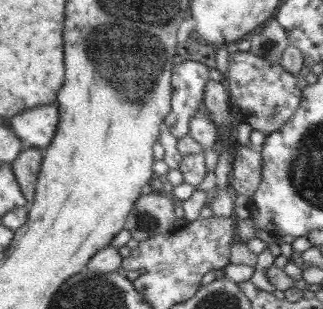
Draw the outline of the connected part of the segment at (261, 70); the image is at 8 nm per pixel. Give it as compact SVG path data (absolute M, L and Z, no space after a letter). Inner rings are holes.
M249 51L231 53L228 61L228 78L224 77L222 82L239 108L238 120L266 135L279 130L301 104L302 91L297 87L296 75L287 72L280 63L270 62Z

